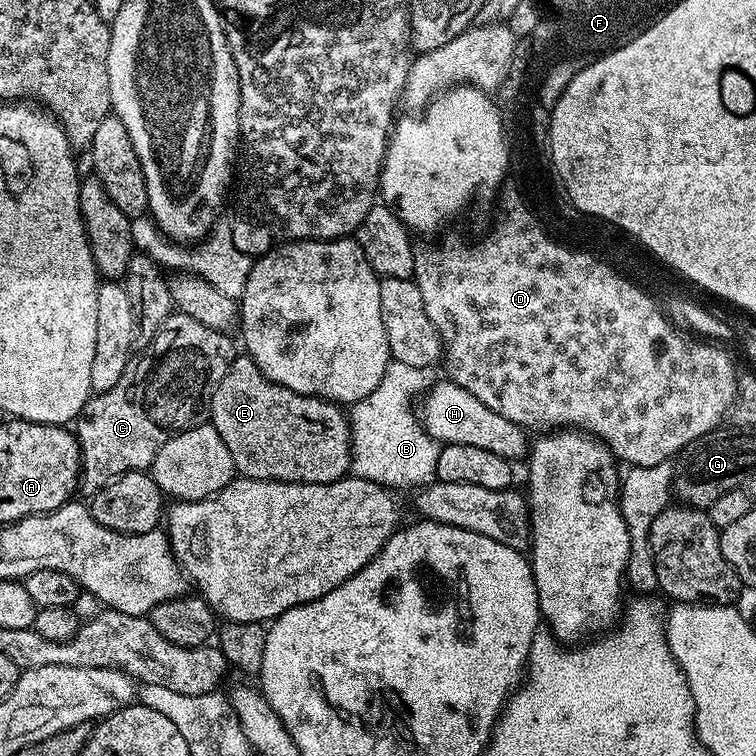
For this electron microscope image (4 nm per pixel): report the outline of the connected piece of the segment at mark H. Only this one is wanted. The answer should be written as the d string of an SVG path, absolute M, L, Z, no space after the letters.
M444 378L433 384L423 397L423 403L423 426L441 445L478 446L513 462L523 461L530 451L530 436L525 429L502 418L502 414L494 414L490 406L478 402L470 390L462 390L453 380Z

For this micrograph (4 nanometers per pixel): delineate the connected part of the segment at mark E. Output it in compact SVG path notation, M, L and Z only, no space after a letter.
M247 354L237 355L230 370L226 370L226 378L222 378L218 390L214 390L212 395L211 412L210 423L216 427L218 434L222 434L222 442L226 442L226 450L230 450L230 458L234 458L234 466L241 477L250 480L281 480L287 484L329 484L335 480L343 480L345 476L349 475L352 466L352 425L345 409L339 404L332 403L331 400L323 400L317 396L303 396L286 386L275 384L273 380L267 380L262 374L262 370L258 370L258 366Z

